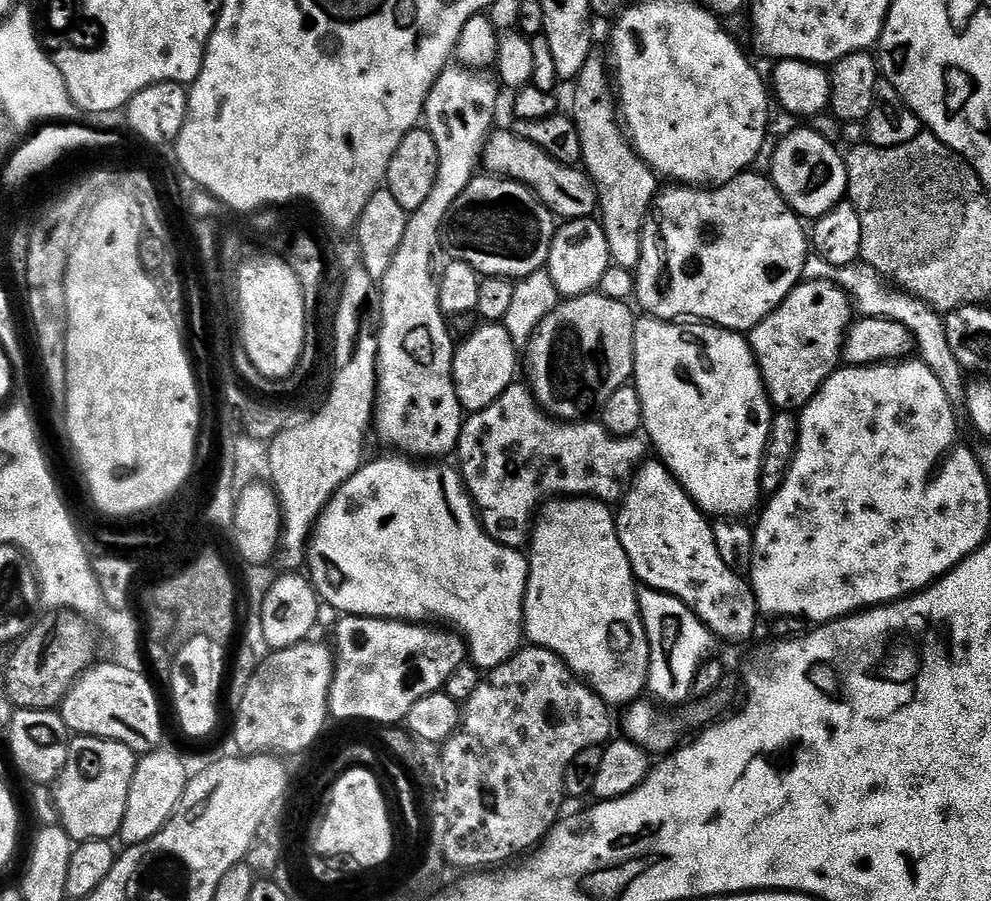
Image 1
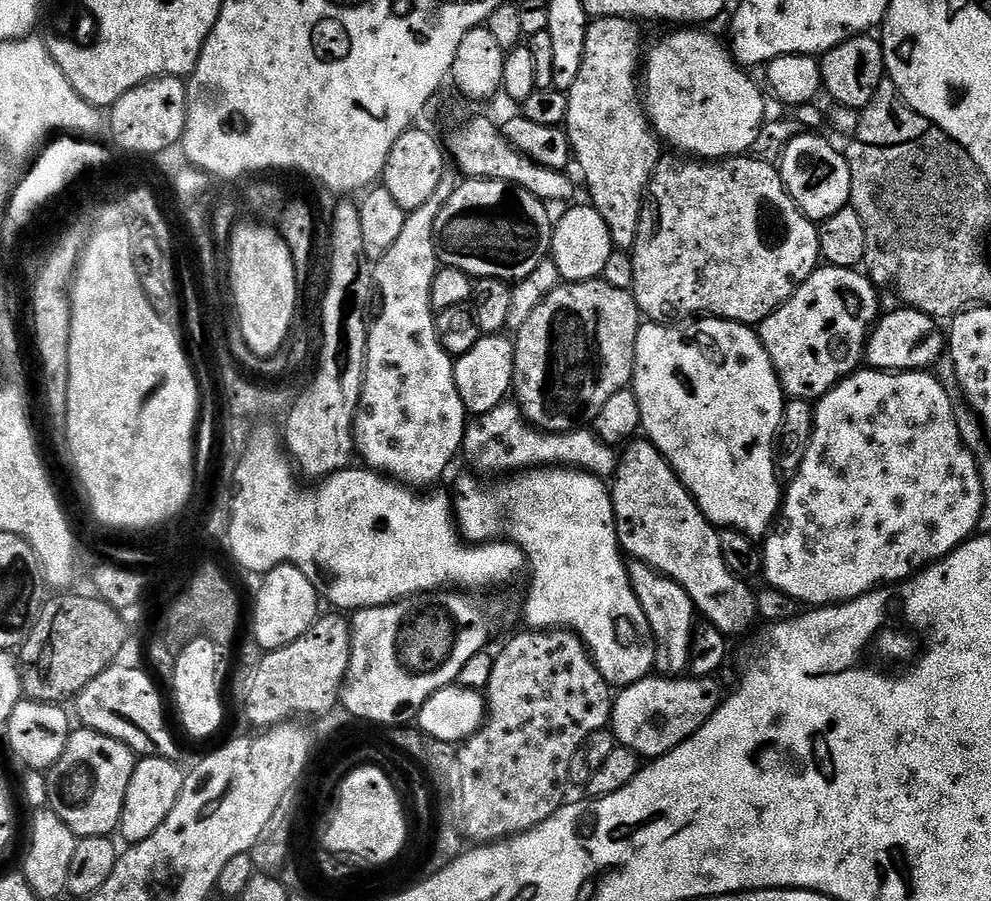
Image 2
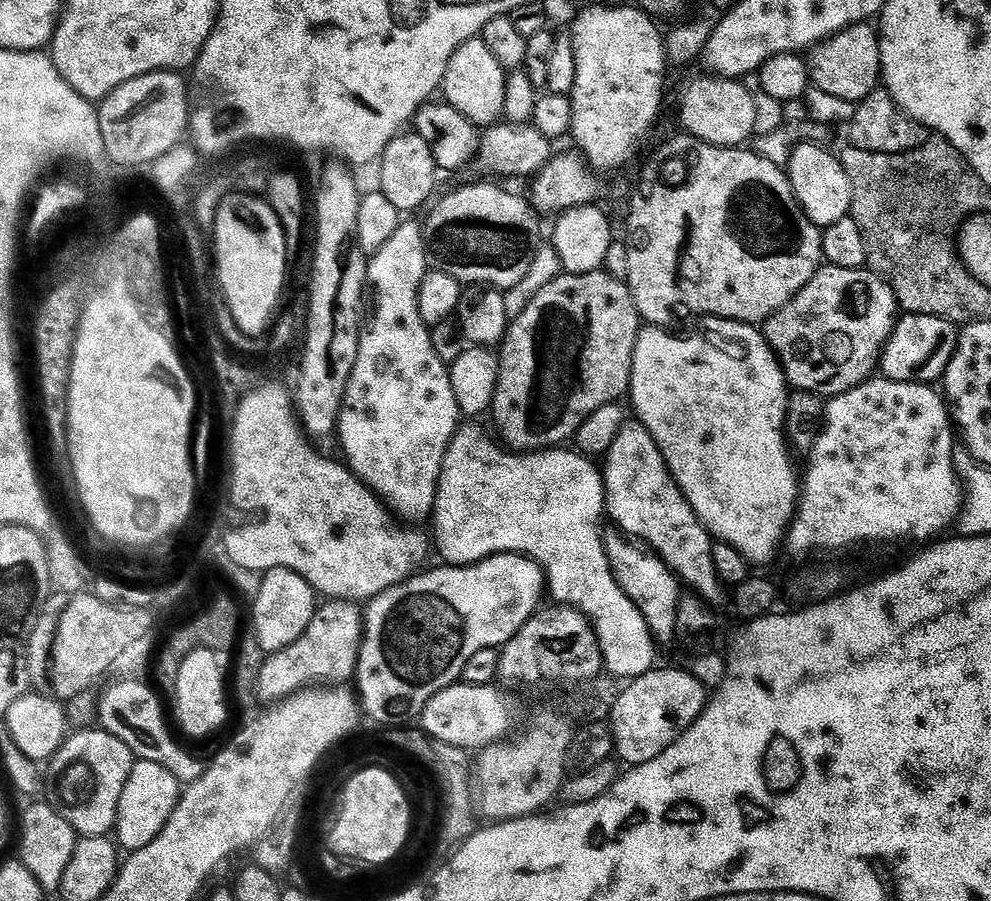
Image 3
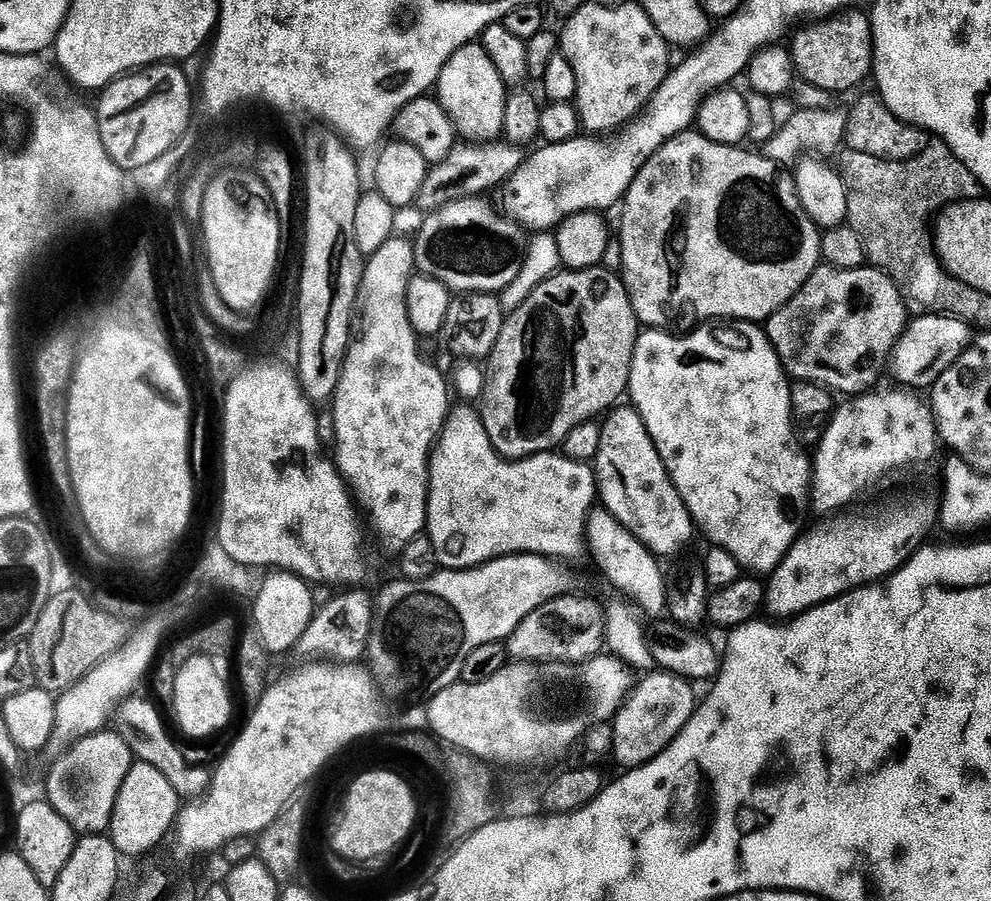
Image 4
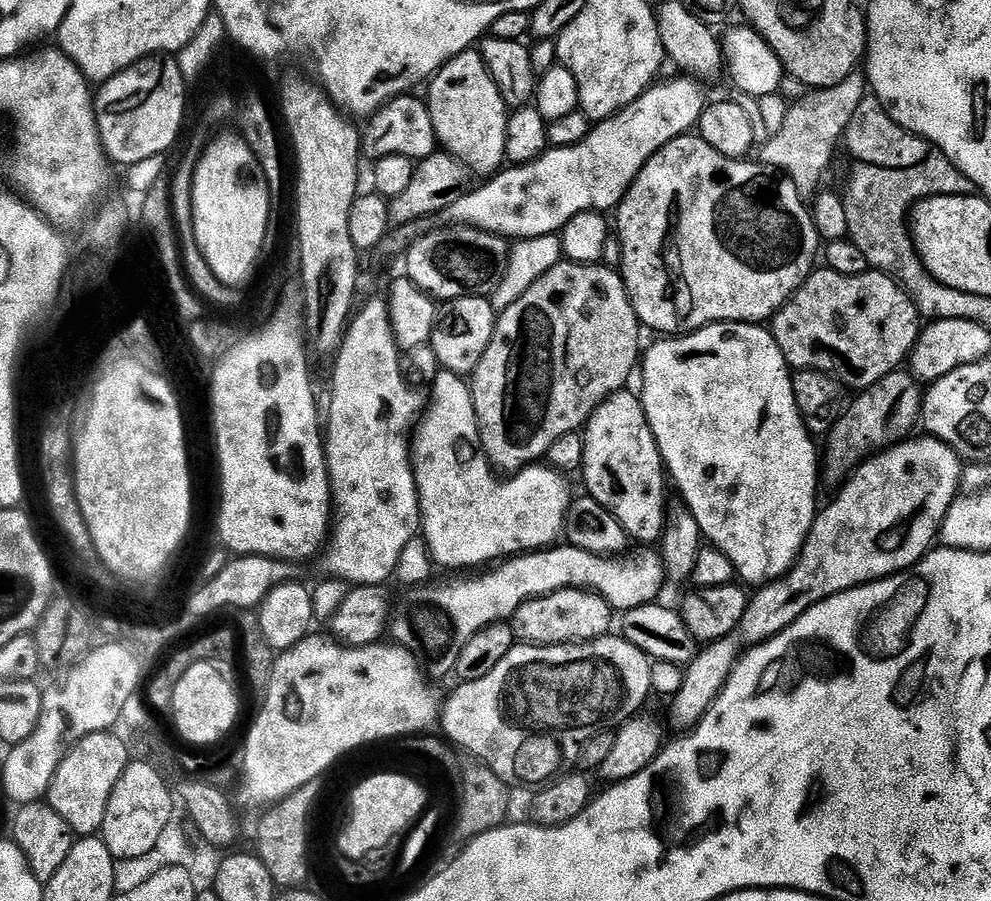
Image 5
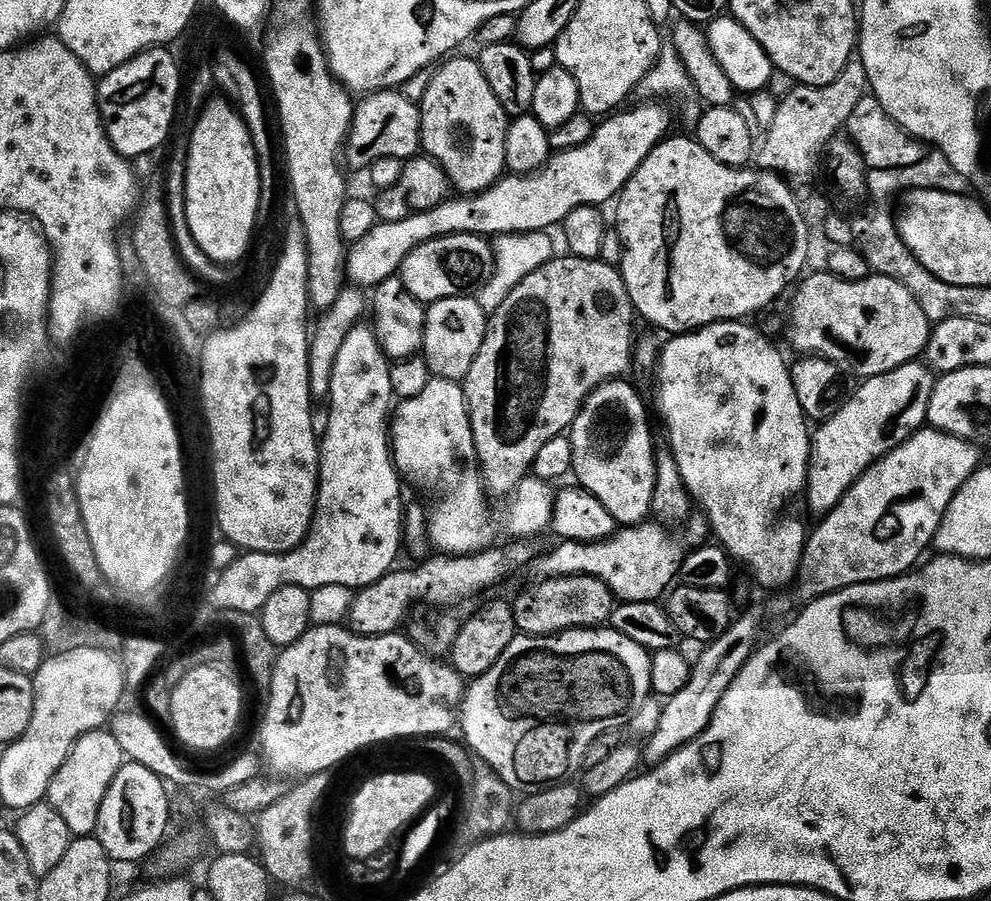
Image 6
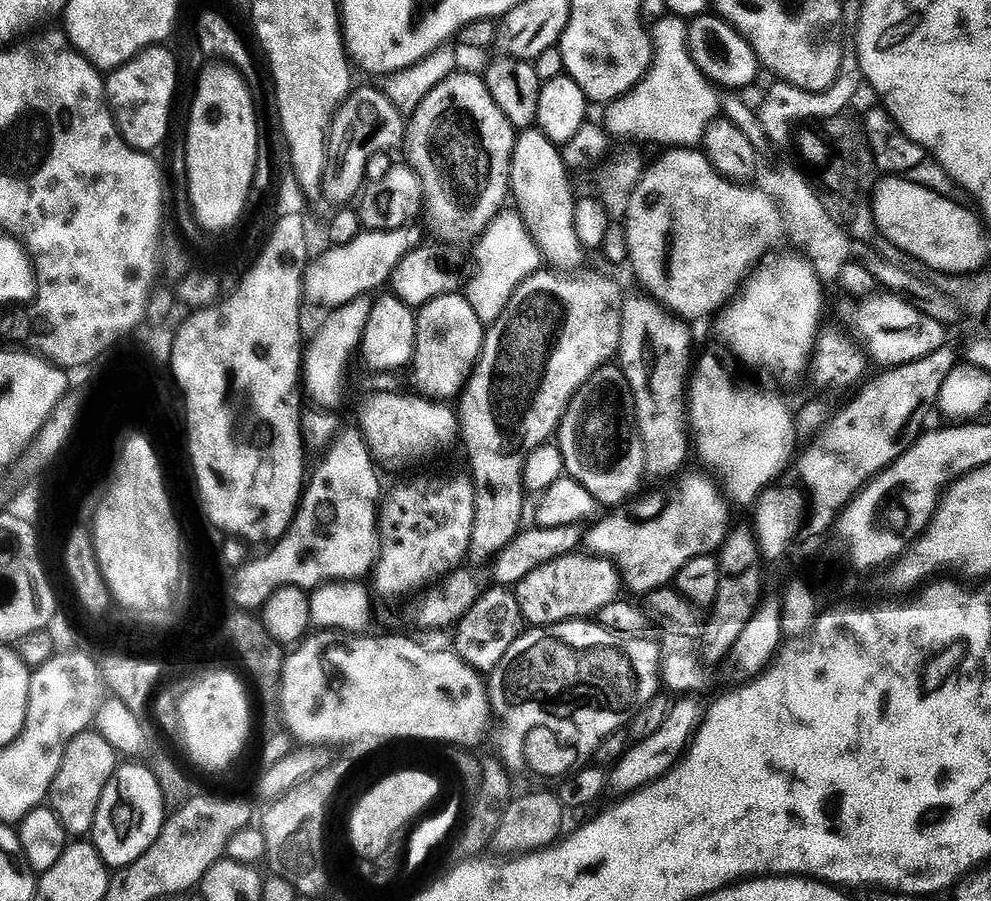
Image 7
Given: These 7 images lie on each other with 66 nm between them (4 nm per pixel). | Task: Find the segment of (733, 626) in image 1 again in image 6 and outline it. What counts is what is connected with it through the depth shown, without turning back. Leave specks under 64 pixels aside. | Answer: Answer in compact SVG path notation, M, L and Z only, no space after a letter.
M621 378L619 380L608 380L588 395L588 398L582 410L578 414L578 418L571 426L570 439L572 442L572 449L576 451L576 459L572 462L572 472L577 476L579 487L584 491L589 492L594 498L598 498L598 502L602 502L602 506L606 506L606 510L610 510L610 514L615 518L617 525L620 526L640 526L645 523L653 515L652 503L654 502L654 492L656 484L656 454L657 445L652 445L652 428L648 425L648 408L644 405L642 397L636 393L636 388L632 384L627 384L627 379Z

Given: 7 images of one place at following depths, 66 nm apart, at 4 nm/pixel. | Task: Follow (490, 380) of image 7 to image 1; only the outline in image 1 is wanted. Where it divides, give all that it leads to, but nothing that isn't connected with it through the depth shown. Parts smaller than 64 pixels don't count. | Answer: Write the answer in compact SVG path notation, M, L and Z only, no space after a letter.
M599 291L588 292L585 296L569 296L561 299L556 308L542 318L538 330L526 345L528 351L528 377L533 396L537 404L549 416L565 422L584 418L596 404L596 395L600 388L605 397L614 394L622 385L633 379L634 366L634 334L637 317L632 316L629 305L622 300L606 298Z

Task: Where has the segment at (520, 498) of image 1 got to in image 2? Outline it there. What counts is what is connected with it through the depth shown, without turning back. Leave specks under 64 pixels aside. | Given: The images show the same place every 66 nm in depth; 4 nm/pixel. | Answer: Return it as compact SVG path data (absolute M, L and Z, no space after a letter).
M503 402L488 413L477 415L464 430L464 447L463 455L468 455L468 460L477 468L475 471L480 472L506 472L502 474L519 474L525 470L533 468L542 468L545 466L559 466L562 468L574 468L581 472L589 472L592 476L608 478L615 473L618 463L618 452L611 444L603 444L595 431L580 432L573 430L570 432L542 432L538 428L532 427L525 420L524 415L520 412L520 407L515 402Z

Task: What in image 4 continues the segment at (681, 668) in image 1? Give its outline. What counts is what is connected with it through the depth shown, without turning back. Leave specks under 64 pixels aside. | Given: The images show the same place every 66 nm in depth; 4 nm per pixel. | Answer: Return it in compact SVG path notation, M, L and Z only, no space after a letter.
M603 506L593 507L584 527L584 539L586 552L592 555L592 560L600 567L601 574L618 591L625 592L642 611L658 616L657 618L665 615L669 585L664 584L661 561L652 555L646 545L638 542L638 538L634 538L634 534L630 534L630 530L626 530L626 526L622 526L622 522L614 518L614 514L610 514Z

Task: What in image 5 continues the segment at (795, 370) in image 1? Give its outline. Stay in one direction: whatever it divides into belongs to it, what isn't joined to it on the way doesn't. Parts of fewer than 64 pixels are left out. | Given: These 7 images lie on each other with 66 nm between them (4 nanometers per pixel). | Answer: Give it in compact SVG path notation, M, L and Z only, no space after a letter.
M820 266L813 271L807 282L780 307L780 311L772 317L770 329L773 338L777 340L778 346L781 347L782 354L785 355L790 369L802 372L821 372L827 376L836 377L844 385L845 389L852 390L852 388L856 388L855 390L863 390L874 387L880 379L886 378L891 372L897 371L903 365L900 364L903 360L905 363L909 359L912 346L922 331L922 317L920 311L916 309L916 303L913 302L907 292L891 276L885 276L883 272L875 270L869 270L862 274L854 274L853 276L843 276L834 270L830 270L827 266Z

